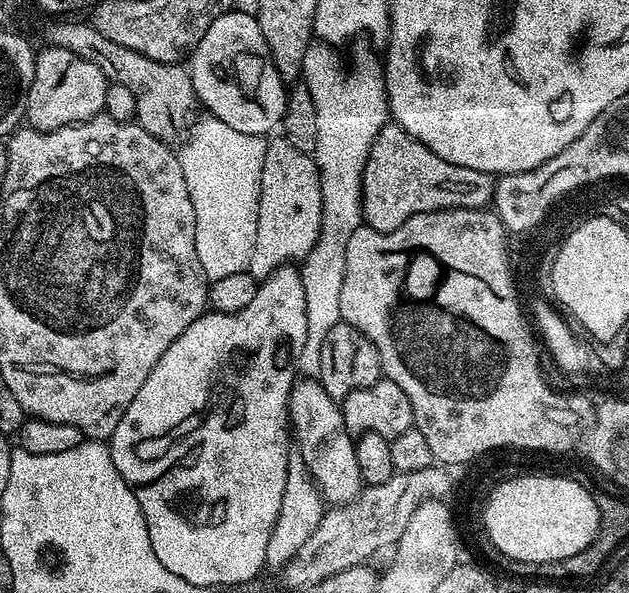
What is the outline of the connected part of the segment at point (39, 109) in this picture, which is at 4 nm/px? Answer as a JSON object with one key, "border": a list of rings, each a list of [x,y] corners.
{"border":[[[51,44],[45,45],[46,48],[43,51],[42,49],[36,55],[36,63],[34,64],[34,80],[30,80],[30,92],[28,93],[28,99],[26,100],[26,122],[31,129],[34,130],[57,130],[58,128],[62,128],[63,126],[73,126],[74,124],[78,124],[79,122],[85,122],[86,120],[90,120],[91,118],[95,118],[97,114],[104,113],[104,105],[106,104],[106,88],[110,85],[108,81],[108,77],[104,75],[102,72],[102,68],[98,68],[96,64],[90,64],[88,60],[82,60],[82,56],[74,56],[74,52],[70,52],[66,48],[62,48],[61,46],[53,46]]]}

